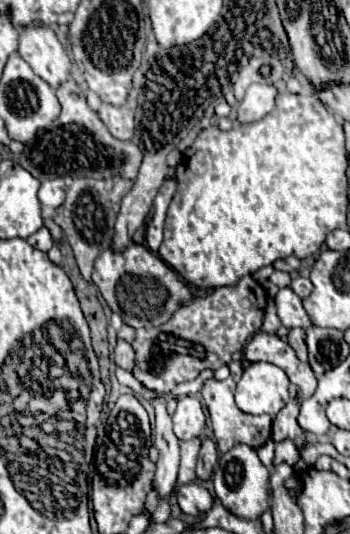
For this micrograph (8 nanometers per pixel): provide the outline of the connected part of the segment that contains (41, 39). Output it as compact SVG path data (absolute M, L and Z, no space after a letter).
M32 22L20 28L18 54L52 88L70 78L70 58L54 30L42 22Z

